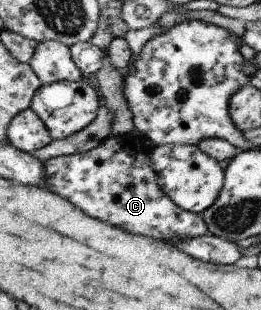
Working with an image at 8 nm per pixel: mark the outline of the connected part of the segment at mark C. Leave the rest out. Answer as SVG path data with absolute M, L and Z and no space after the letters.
M133 133L111 134L87 152L46 160L46 188L72 202L87 216L134 235L158 241L184 241L209 234L202 213L179 208L160 189L149 151L147 141Z

